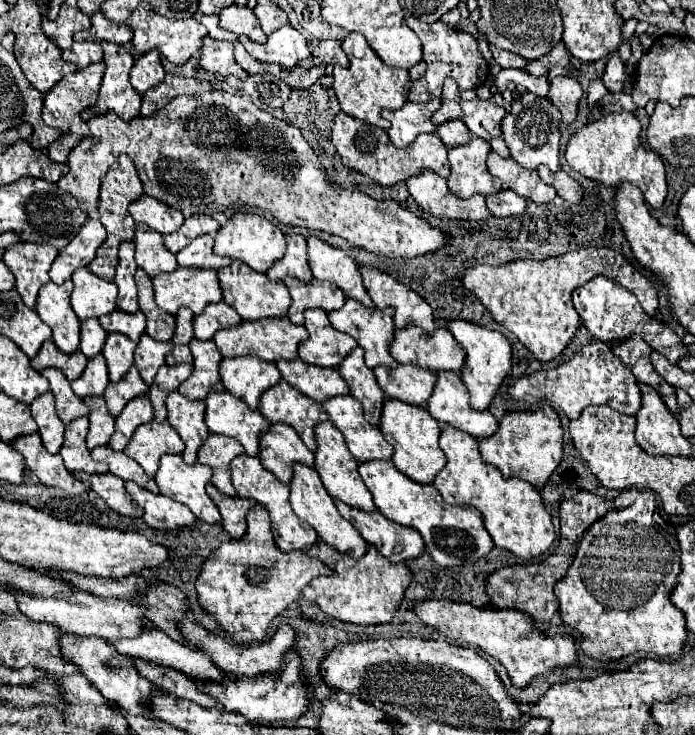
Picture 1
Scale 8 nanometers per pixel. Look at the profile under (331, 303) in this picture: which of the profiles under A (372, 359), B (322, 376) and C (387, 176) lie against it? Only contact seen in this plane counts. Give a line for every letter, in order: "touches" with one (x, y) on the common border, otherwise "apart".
A: touches (339, 308)
B: apart
C: apart

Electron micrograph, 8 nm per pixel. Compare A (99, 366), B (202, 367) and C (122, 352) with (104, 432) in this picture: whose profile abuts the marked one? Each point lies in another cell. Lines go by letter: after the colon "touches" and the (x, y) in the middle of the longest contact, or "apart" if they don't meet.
A: touches (92, 395)
B: apart
C: apart

